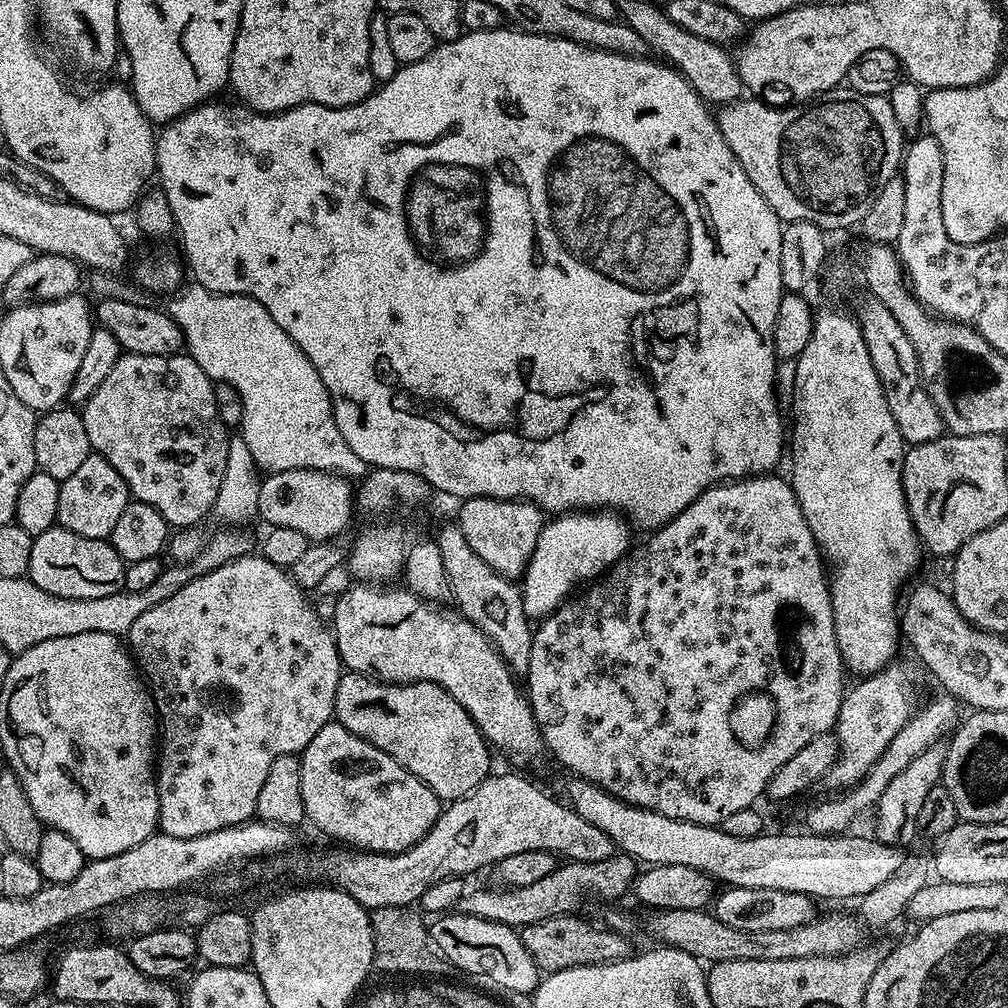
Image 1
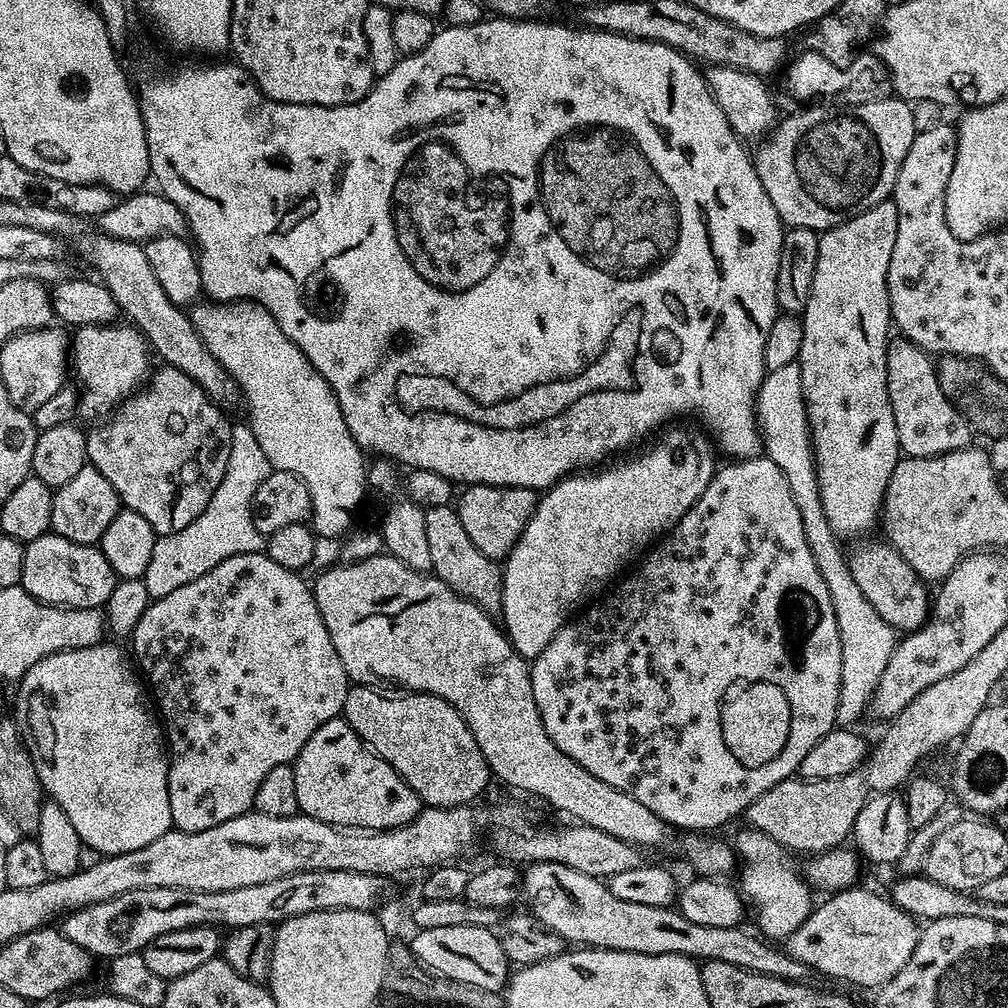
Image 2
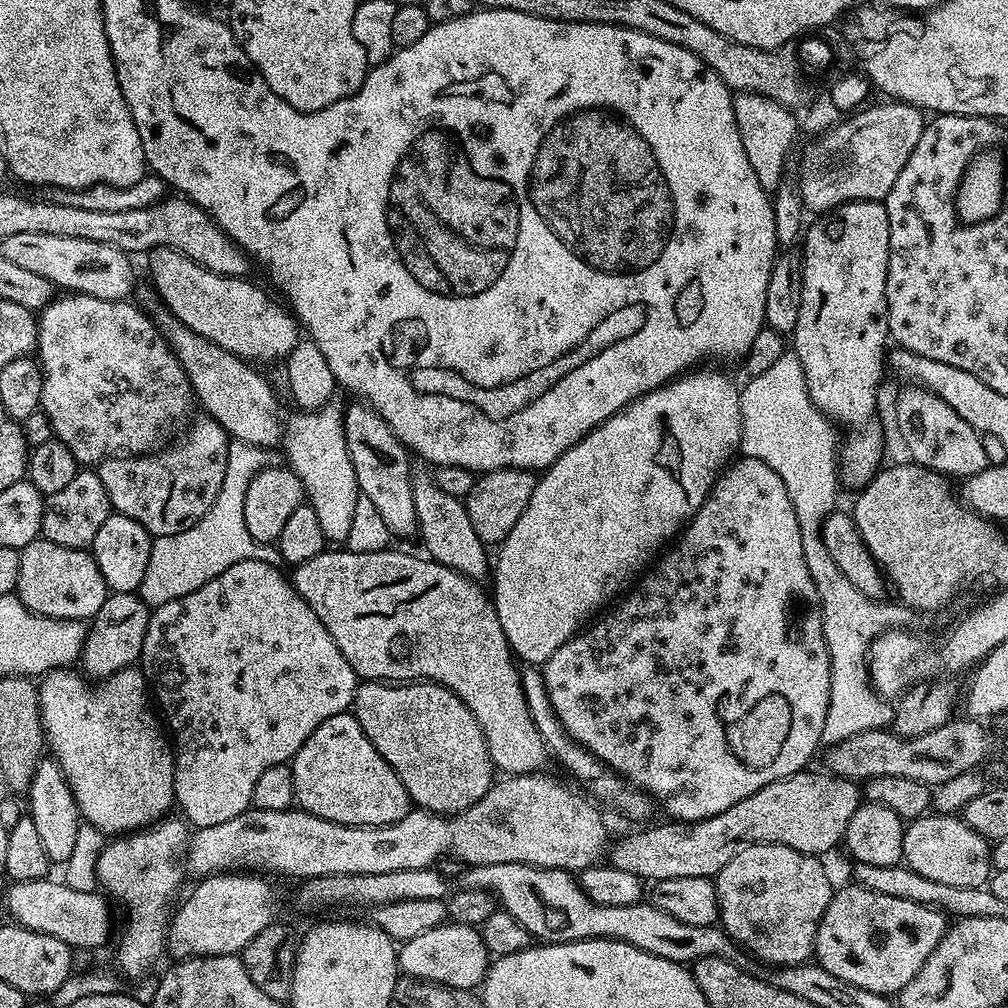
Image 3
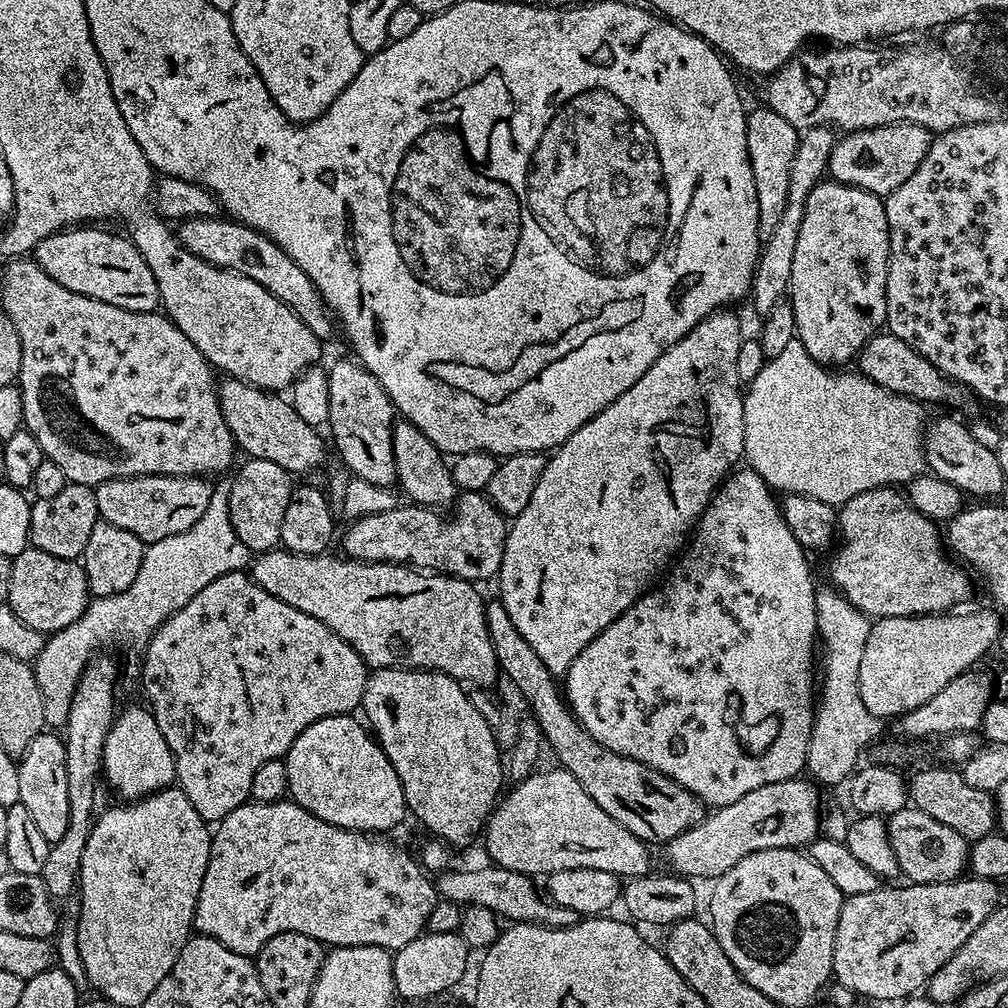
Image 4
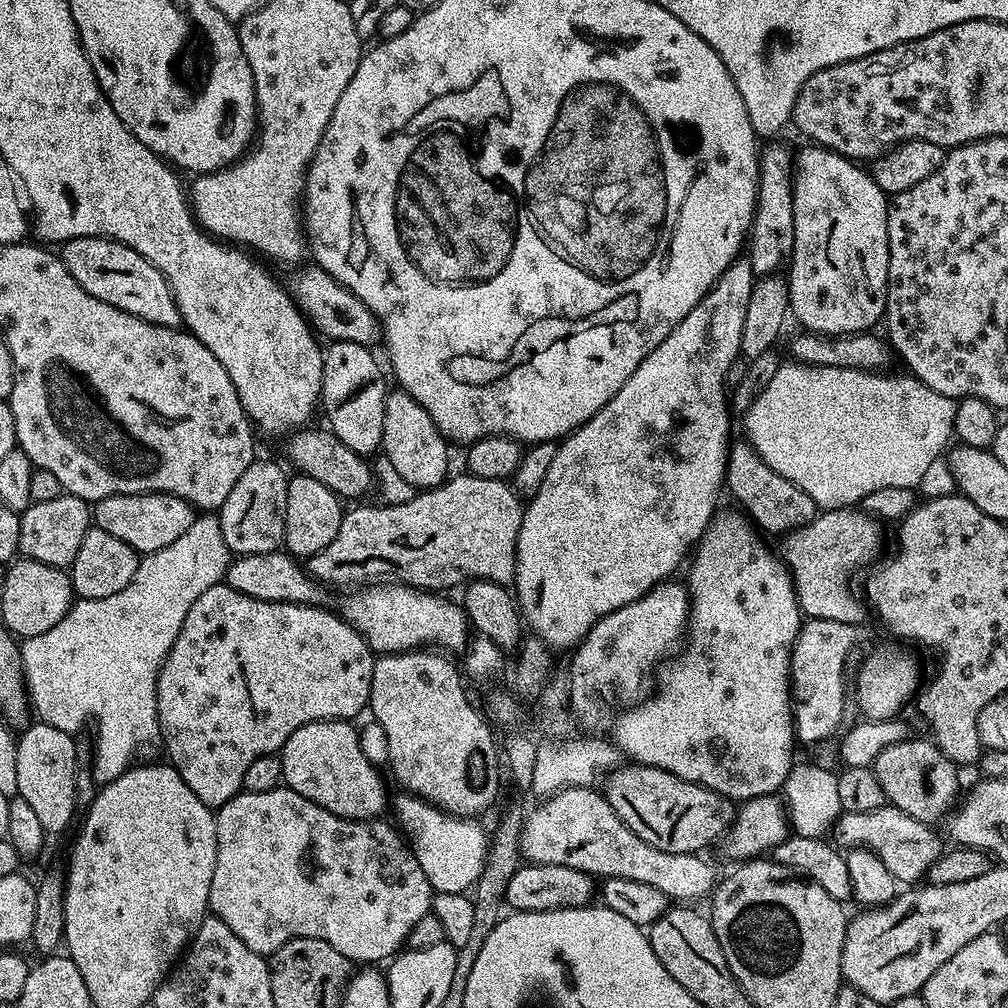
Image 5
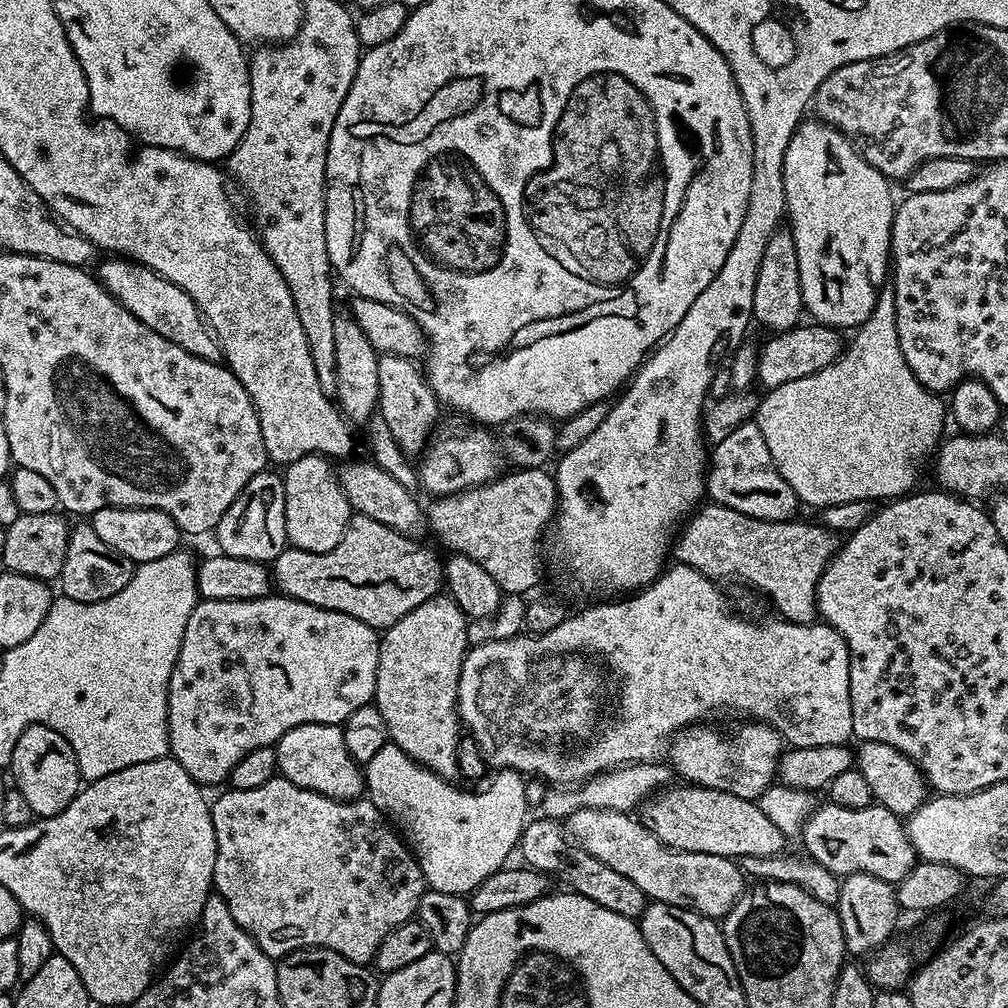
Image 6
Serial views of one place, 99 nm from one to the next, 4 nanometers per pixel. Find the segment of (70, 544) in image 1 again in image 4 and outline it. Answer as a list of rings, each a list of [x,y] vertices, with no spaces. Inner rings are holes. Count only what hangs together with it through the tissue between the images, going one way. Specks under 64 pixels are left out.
[[[31,546],[12,557],[7,606],[26,626],[43,634],[57,632],[77,620],[89,603],[88,579],[80,560],[54,558],[54,554]]]

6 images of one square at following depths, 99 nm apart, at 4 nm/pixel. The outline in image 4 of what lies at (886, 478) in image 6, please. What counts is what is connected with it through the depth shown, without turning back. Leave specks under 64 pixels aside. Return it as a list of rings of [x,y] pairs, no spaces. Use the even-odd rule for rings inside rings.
[[[794,339],[778,357],[765,359],[758,378],[746,385],[743,459],[777,493],[800,492],[818,498],[818,502],[839,506],[859,492],[907,485],[925,471],[925,405],[876,385],[859,371],[844,371],[848,370],[829,370],[819,364],[806,354],[806,346]]]

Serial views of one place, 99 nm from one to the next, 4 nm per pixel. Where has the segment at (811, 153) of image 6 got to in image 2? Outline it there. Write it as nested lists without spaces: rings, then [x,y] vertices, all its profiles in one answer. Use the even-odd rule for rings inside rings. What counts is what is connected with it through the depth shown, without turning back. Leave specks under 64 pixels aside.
[[[890,198],[878,202],[873,208],[867,208],[862,214],[842,222],[838,226],[819,233],[817,266],[814,268],[813,282],[810,284],[808,300],[804,304],[802,319],[802,350],[800,351],[800,373],[802,374],[802,394],[808,415],[808,433],[812,436],[812,457],[816,460],[816,481],[822,498],[822,510],[826,514],[826,522],[830,524],[837,537],[856,536],[859,532],[868,532],[877,527],[880,518],[880,507],[884,504],[884,491],[890,482],[890,474],[894,466],[902,458],[898,430],[894,426],[894,410],[890,406],[888,387],[886,386],[887,341],[890,332],[892,311],[888,309],[888,267],[890,254],[894,254],[894,238],[898,234],[898,212],[896,203]]]

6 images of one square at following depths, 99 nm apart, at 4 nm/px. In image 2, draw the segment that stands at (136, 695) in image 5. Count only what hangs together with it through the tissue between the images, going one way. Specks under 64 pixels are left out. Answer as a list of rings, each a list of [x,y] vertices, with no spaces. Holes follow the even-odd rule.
[[[233,423],[226,474],[222,474],[222,482],[218,482],[214,498],[206,502],[206,510],[202,510],[190,526],[169,536],[156,537],[150,566],[146,566],[142,577],[149,597],[171,594],[173,590],[178,590],[178,586],[186,586],[186,582],[194,582],[194,578],[202,578],[202,574],[214,570],[218,562],[234,558],[234,554],[265,551],[266,537],[260,533],[258,526],[254,526],[252,503],[254,494],[258,494],[258,486],[262,486],[273,471],[270,458],[266,458],[262,446],[258,446],[258,438],[254,438],[247,423]]]

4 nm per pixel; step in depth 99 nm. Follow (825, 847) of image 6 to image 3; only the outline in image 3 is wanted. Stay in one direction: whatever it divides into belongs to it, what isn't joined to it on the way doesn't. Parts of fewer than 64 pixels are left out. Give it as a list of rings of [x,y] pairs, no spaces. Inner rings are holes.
[[[925,814],[911,821],[904,830],[902,850],[903,863],[910,870],[922,874],[922,878],[931,878],[946,886],[983,888],[994,873],[992,844],[956,814]]]

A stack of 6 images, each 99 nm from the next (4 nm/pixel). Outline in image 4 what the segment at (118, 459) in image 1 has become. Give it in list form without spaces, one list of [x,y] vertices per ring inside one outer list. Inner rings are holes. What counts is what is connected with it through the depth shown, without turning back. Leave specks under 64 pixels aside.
[[[127,476],[114,478],[95,485],[98,514],[101,520],[114,526],[122,526],[122,530],[130,530],[130,534],[138,534],[145,545],[158,542],[162,538],[170,538],[174,534],[182,534],[182,530],[190,530],[198,518],[210,506],[210,498],[214,484],[211,479],[202,476]]]

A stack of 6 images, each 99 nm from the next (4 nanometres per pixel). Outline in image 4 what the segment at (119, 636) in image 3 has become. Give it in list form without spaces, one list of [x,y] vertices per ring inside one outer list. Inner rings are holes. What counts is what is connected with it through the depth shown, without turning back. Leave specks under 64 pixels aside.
[[[97,654],[82,670],[74,698],[70,702],[67,724],[62,728],[62,739],[66,750],[66,787],[70,793],[70,826],[66,834],[48,849],[46,866],[39,876],[44,879],[46,890],[52,899],[60,902],[63,896],[77,891],[82,866],[82,850],[90,838],[90,830],[97,815],[96,787],[102,784],[104,746],[112,721],[117,715],[116,704],[116,660],[112,656]]]

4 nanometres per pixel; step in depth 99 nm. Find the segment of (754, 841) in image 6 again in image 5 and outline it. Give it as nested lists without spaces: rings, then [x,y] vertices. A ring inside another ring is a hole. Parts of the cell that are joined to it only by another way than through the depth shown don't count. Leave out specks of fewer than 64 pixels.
[[[635,762],[625,763],[615,769],[607,777],[608,785],[602,788],[602,795],[610,802],[614,814],[642,838],[642,842],[650,842],[658,850],[666,850],[666,854],[700,854],[712,843],[719,841],[727,833],[732,819],[736,817],[736,808],[733,801],[728,800],[722,794],[710,790],[701,784],[686,782],[674,774],[670,774],[661,768],[655,768],[649,764],[638,764]]]

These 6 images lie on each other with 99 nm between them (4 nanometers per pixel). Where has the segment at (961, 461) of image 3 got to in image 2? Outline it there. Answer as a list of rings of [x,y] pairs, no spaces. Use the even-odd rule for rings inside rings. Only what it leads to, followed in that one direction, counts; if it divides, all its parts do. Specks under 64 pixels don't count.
[[[894,338],[887,341],[886,386],[890,406],[894,410],[894,426],[898,430],[898,442],[904,456],[937,456],[953,452],[959,448],[969,447],[973,443],[973,425],[961,409],[949,400],[942,390],[936,377],[936,364],[933,357],[914,342],[903,338]]]

